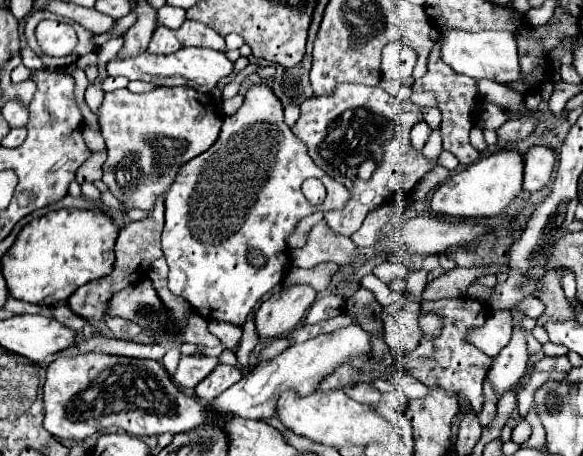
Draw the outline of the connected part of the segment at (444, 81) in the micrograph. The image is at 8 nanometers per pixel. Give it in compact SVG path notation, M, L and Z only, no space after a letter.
M437 41L431 55L429 55L429 69L425 73L425 77L415 79L413 85L415 91L433 91L437 101L439 101L439 109L443 113L443 123L441 123L441 137L443 137L443 149L451 151L453 155L457 155L461 165L471 165L475 163L481 153L471 147L469 143L469 131L475 123L475 115L477 109L481 107L481 99L479 99L479 89L477 89L477 81L469 79L465 75L455 73L445 61L441 61L441 43Z

